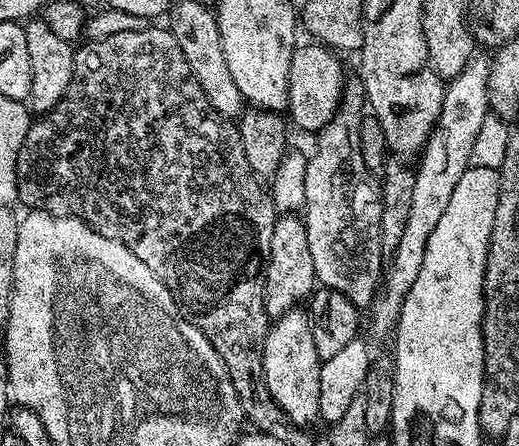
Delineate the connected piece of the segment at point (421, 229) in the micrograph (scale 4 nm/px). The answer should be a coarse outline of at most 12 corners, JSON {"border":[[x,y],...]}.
{"border":[[489,56],[445,82],[416,165],[400,247],[368,310],[397,330],[404,299],[490,109]]}

